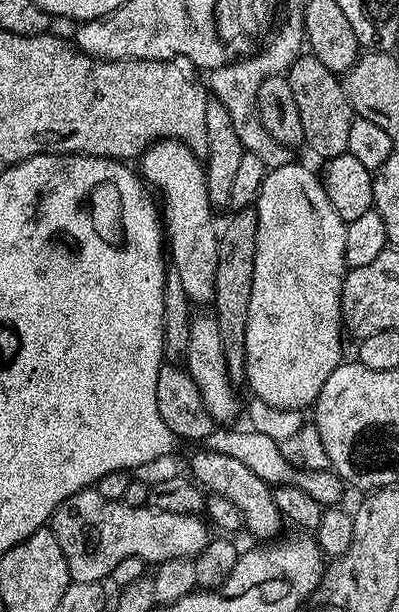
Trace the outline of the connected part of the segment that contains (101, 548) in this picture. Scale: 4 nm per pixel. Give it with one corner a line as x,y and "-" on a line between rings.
90,488
59,504
51,519
51,529
55,540
59,540
59,548
63,548
70,579
104,583
125,557
138,557
146,564
196,558
203,548
207,548
211,537
210,527
201,520
195,514
163,512
148,505
129,507
123,501
107,500
99,496
96,488

